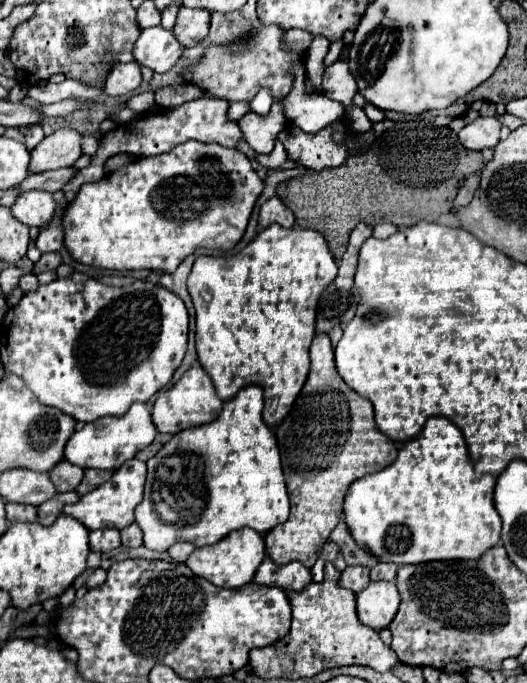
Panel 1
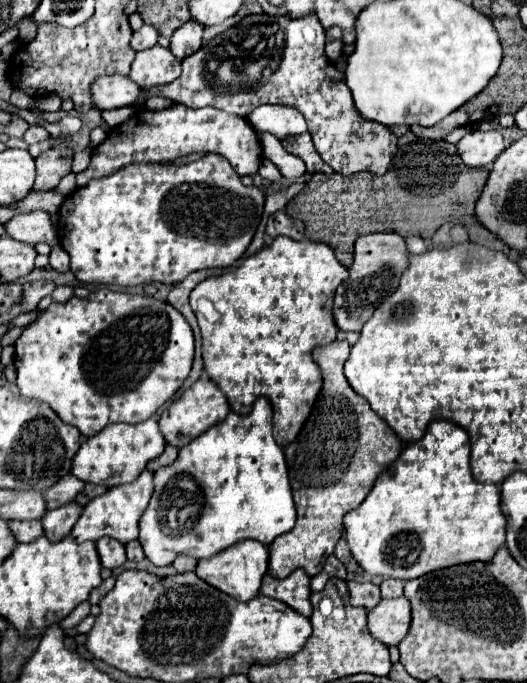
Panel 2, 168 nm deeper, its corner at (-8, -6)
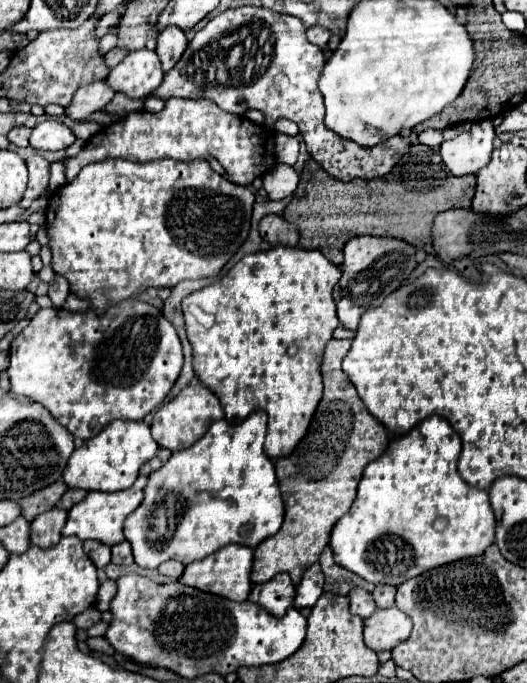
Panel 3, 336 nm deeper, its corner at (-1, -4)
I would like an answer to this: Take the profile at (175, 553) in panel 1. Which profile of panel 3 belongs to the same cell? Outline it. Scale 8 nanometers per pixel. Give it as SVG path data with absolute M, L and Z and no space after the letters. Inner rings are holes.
M167 560L167 562L163 562L163 564L159 566L159 572L161 572L161 574L171 576L171 578L175 578L175 580L181 578L183 570L185 570L185 566L183 566L181 562L177 562L177 560Z

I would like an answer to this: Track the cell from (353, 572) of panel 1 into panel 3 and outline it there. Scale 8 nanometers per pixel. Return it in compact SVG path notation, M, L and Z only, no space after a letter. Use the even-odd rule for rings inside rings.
M353 588L349 590L349 600L351 600L351 614L357 614L361 618L369 618L369 614L373 614L377 610L371 592L367 592L365 588Z

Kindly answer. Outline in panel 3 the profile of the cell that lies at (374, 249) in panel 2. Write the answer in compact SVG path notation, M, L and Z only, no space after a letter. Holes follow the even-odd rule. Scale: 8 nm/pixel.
M355 236L345 244L345 262L343 276L333 288L333 300L337 306L337 316L343 328L357 330L359 318L365 310L379 306L393 290L401 286L403 280L415 268L415 248L397 238L379 238L379 236Z

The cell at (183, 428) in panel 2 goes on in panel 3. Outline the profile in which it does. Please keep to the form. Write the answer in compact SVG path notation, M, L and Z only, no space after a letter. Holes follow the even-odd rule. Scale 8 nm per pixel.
M189 384L173 400L163 404L153 414L151 432L161 448L169 448L171 452L175 452L175 450L189 448L193 442L197 442L197 438L201 438L201 434L205 434L205 430L215 420L221 420L221 418L223 418L223 406L221 406L219 398L203 384Z

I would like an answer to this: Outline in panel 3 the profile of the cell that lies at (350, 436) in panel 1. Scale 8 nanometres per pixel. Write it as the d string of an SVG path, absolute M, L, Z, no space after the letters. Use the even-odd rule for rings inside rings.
M331 338L325 346L321 362L325 392L311 426L289 456L275 460L277 480L285 500L285 520L275 536L269 536L255 548L253 582L267 582L279 572L289 572L293 582L299 584L305 568L315 564L321 550L329 544L335 522L353 504L365 466L389 446L385 426L369 414L347 374L341 370L341 360L349 352L349 346L349 340L337 338Z

